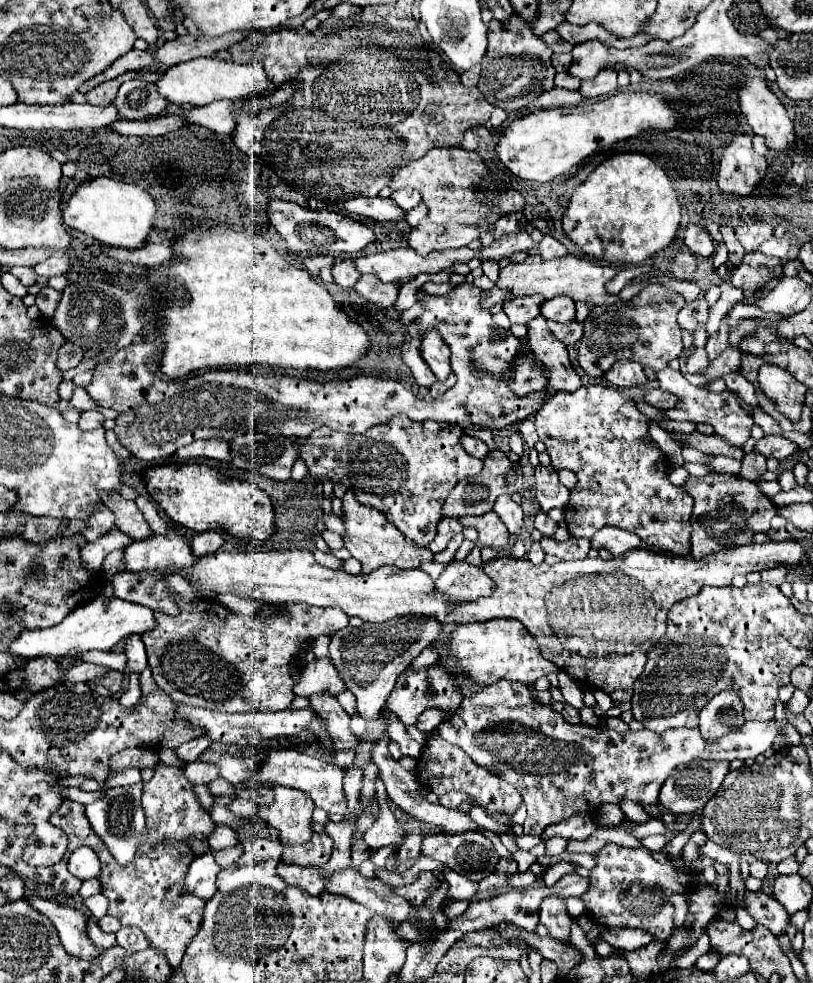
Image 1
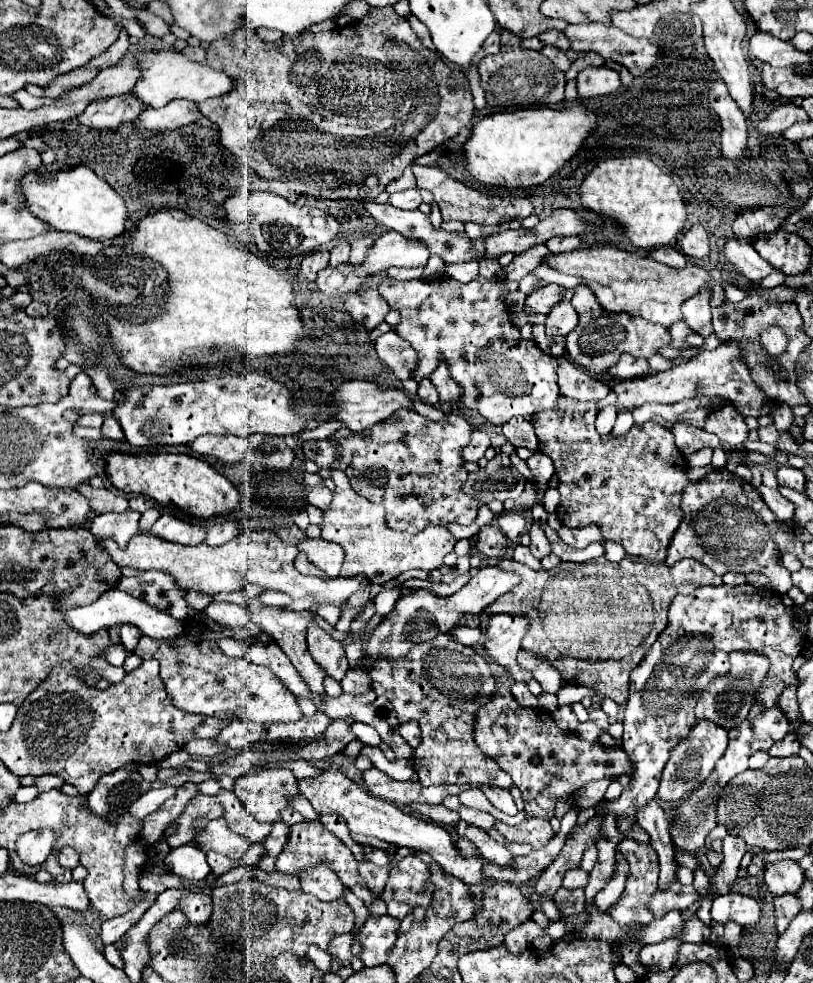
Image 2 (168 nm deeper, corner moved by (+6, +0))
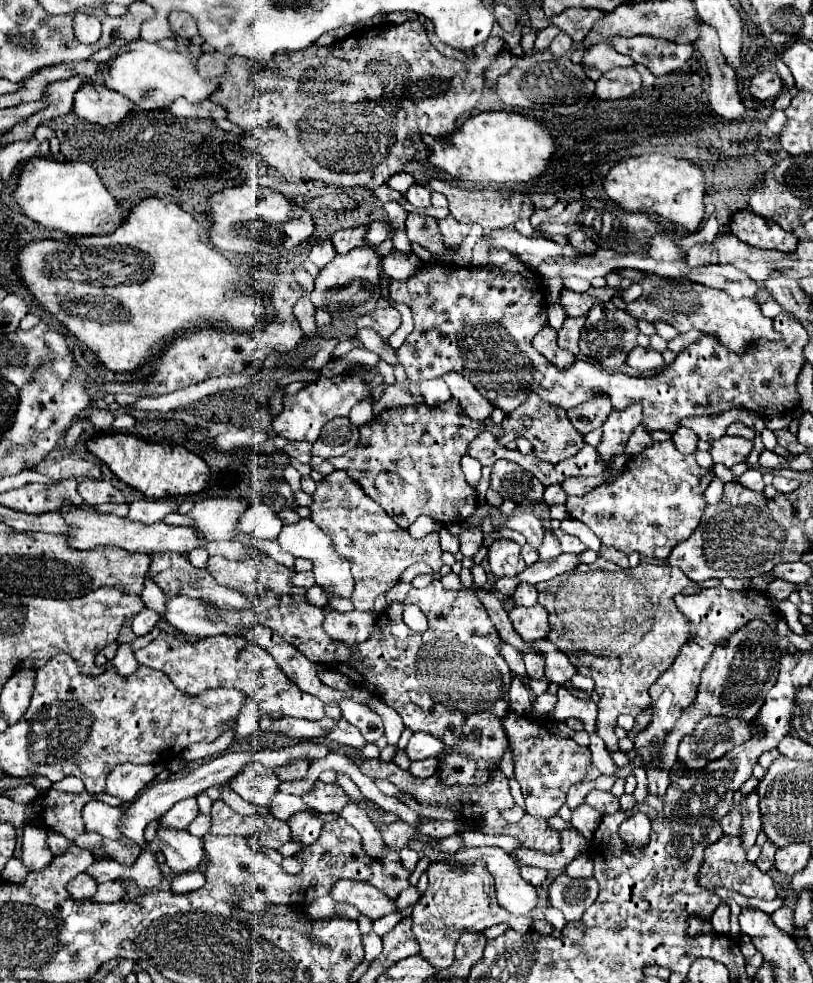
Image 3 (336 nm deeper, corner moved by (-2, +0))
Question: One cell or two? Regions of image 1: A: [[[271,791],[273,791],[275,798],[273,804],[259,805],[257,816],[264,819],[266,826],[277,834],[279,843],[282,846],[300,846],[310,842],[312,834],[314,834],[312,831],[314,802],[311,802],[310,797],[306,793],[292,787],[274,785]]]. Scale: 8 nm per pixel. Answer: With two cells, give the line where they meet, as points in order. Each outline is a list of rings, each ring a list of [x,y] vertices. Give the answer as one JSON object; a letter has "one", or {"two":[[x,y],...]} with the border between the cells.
{"A":"one"}

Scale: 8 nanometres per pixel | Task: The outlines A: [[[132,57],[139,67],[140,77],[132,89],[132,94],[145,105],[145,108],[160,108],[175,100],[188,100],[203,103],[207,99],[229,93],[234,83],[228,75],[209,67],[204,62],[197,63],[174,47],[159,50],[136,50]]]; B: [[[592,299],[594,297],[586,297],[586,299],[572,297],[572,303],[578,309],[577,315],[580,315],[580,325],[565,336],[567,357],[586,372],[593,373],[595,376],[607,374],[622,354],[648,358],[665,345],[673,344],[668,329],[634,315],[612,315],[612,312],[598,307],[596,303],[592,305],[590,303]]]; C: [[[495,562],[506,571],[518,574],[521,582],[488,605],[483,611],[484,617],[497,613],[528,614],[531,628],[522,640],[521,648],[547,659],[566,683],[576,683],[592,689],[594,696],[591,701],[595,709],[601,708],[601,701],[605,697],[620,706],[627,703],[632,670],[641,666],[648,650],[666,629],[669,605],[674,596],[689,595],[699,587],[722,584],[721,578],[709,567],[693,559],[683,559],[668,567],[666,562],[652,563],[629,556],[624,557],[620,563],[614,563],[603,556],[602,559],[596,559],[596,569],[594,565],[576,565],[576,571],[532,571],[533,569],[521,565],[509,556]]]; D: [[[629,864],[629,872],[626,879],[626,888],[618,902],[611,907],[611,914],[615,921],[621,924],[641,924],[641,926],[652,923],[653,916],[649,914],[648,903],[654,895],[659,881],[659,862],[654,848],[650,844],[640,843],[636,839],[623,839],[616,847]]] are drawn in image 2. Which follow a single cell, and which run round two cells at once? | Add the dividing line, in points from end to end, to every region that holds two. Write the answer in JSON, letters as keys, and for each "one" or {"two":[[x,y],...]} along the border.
{"A":"one","B":"one","C":"one","D":"one"}

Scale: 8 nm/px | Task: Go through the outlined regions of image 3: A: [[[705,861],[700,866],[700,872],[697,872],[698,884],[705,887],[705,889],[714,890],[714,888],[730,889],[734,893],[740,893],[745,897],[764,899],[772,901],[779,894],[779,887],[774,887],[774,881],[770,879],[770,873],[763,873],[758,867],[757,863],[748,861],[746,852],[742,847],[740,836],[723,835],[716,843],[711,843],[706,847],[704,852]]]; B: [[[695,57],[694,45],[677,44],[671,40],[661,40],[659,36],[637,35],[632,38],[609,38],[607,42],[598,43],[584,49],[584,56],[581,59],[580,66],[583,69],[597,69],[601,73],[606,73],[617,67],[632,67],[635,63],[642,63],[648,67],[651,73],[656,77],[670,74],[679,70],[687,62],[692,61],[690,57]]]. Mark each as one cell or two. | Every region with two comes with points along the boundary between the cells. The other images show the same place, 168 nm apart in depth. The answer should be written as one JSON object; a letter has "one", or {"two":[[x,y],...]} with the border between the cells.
{"A":"one","B":{"two":[[606,42],[617,52],[629,56],[635,62]]}}

